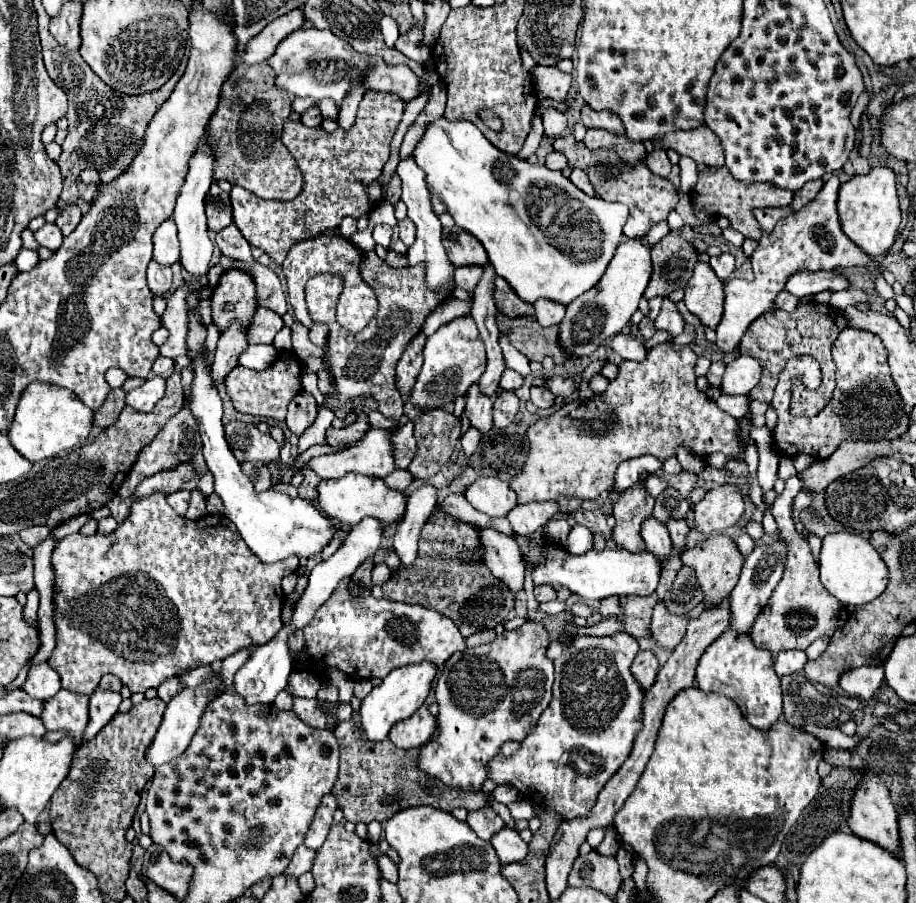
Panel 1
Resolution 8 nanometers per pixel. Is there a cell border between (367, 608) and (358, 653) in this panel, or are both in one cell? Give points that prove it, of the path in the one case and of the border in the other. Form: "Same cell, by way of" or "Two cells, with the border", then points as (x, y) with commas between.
Same cell, by way of (362, 631)

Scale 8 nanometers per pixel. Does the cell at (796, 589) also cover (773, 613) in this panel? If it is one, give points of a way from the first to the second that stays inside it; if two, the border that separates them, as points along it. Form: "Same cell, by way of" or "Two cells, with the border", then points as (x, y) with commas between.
Same cell, by way of (788, 603)

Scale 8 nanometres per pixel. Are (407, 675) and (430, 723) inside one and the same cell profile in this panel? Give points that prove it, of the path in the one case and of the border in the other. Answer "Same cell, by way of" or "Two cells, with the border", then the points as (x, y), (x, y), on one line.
Two cells, with the border (388, 739), (394, 724), (406, 720), (414, 712), (417, 712), (420, 706), (425, 704)

